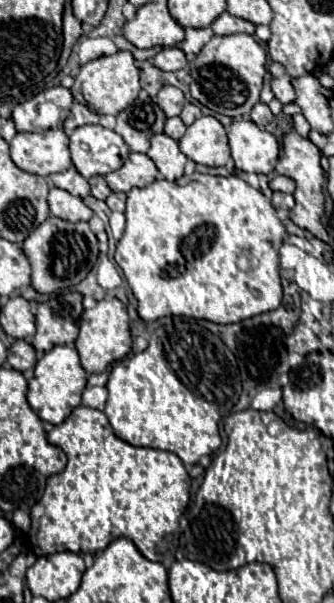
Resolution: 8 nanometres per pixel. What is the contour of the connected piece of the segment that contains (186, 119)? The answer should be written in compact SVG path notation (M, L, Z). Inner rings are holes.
M189 103L189 105L185 105L185 107L183 107L183 111L181 111L181 115L179 115L179 117L181 117L181 121L183 121L185 125L191 125L191 123L193 123L193 121L195 121L199 115L201 115L199 107Z

